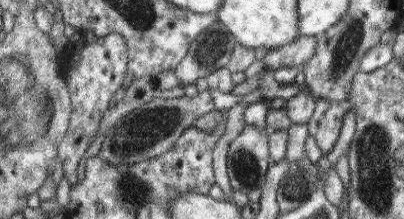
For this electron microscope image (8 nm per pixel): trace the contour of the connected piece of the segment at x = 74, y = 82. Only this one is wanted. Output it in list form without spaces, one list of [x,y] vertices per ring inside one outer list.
[[[107,34],[107,36],[95,36],[91,42],[85,42],[83,48],[75,48],[71,44],[65,44],[65,48],[59,52],[59,64],[61,64],[61,74],[67,82],[67,90],[71,94],[71,116],[69,116],[69,128],[67,134],[63,136],[61,144],[57,146],[57,156],[63,160],[63,172],[65,180],[69,184],[77,184],[77,164],[79,158],[87,152],[89,142],[93,140],[101,116],[105,110],[113,106],[113,96],[117,90],[121,90],[123,78],[127,78],[127,64],[129,64],[129,54],[127,54],[127,40],[121,34]]]

